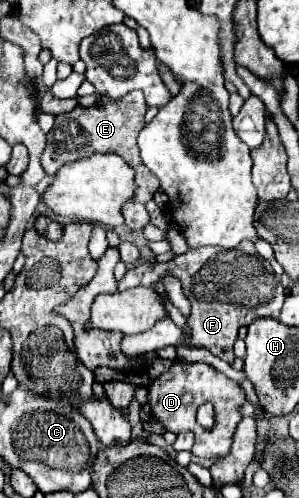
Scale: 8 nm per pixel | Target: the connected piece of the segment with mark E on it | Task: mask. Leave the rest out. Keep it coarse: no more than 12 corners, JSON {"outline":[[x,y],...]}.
{"outline":[[145,95],[99,97],[55,117],[43,167],[117,153],[137,173],[137,203],[159,191],[141,163]]}

